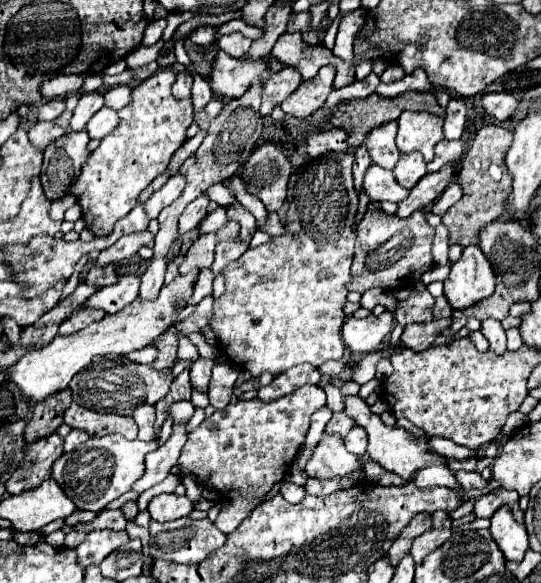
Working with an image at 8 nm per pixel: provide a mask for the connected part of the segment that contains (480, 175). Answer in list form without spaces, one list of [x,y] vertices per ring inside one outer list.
[[[489,124],[477,132],[459,170],[463,198],[455,202],[447,214],[443,214],[443,224],[449,230],[449,244],[477,244],[479,232],[485,228],[485,224],[497,220],[504,213],[505,202],[512,192],[512,176],[505,166],[505,152],[508,152],[512,140],[512,132],[497,124]]]

